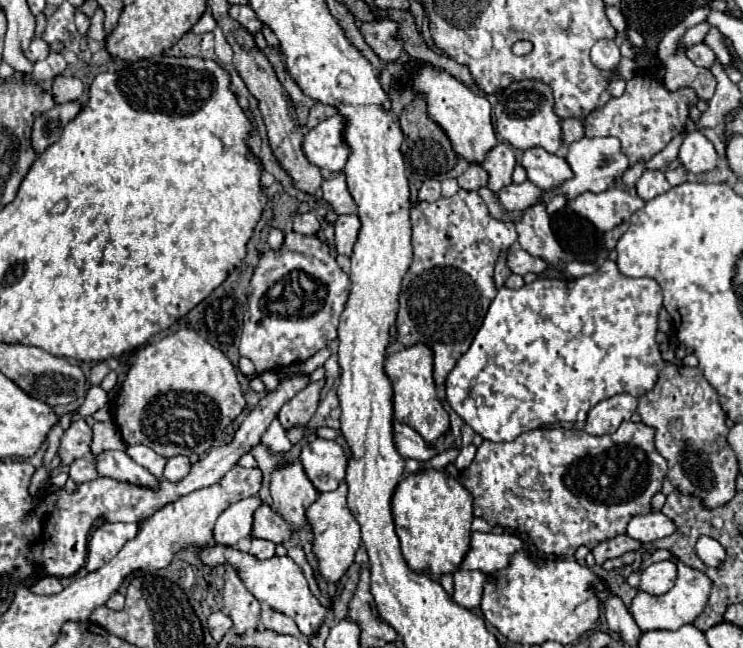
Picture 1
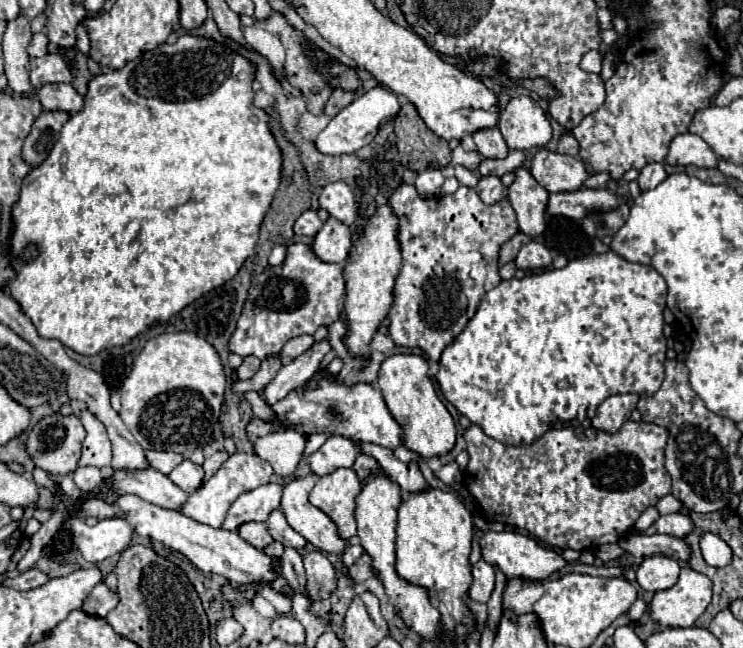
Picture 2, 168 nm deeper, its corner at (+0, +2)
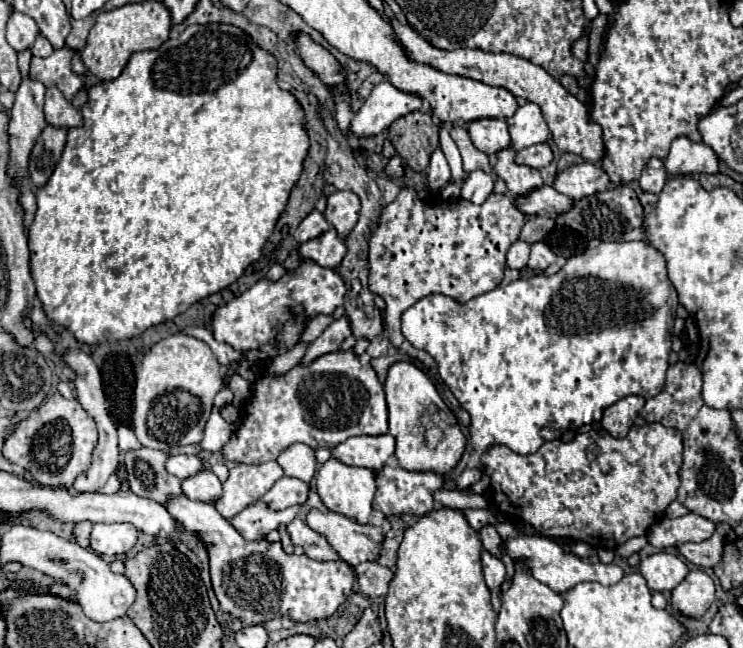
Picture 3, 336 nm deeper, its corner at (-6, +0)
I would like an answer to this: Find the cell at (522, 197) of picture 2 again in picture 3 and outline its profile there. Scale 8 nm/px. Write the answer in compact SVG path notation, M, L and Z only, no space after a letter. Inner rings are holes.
M512 149L500 151L498 163L496 163L496 173L498 173L500 179L506 181L510 195L516 199L516 197L532 193L534 189L542 187L544 183L542 183L538 169L532 169L532 167L526 167L526 165L516 165L514 155L516 153Z

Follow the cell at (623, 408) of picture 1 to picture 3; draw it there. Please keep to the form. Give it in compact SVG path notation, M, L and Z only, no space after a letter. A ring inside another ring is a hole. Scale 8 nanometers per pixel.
M628 395L614 405L606 407L602 417L602 427L614 435L614 437L626 437L630 427L634 425L634 419L638 417L638 411L644 407L644 397L640 395Z

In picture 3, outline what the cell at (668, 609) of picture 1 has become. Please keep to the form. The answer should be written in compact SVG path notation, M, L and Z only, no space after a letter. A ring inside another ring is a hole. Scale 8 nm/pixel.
M690 571L670 595L672 609L678 615L700 619L714 603L714 581L704 571Z

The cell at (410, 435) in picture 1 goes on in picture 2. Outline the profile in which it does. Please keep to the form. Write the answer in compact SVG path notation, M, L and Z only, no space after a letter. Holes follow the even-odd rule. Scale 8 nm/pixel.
M318 369L322 375L316 389L300 387L288 393L284 401L278 401L276 405L270 405L274 411L274 421L262 421L258 417L252 417L250 423L246 425L246 437L250 443L256 439L272 433L272 431L298 431L300 435L314 435L314 433L328 433L328 435L342 435L350 437L356 441L368 441L376 443L388 449L396 449L402 445L402 427L394 421L390 415L382 393L378 387L368 385L368 383L354 383L354 385L344 385L338 381L334 375L330 375L326 369Z

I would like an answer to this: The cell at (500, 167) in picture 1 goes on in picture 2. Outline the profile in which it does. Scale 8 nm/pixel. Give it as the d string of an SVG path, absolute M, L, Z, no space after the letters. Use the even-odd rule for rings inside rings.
M498 127L492 129L480 129L472 135L478 153L482 157L494 157L494 159L504 159L508 155L508 145L500 133Z

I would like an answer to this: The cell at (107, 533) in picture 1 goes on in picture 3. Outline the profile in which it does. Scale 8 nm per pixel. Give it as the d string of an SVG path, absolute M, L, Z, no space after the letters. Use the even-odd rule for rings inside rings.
M96 523L90 535L90 547L98 555L124 555L128 553L138 539L138 531L130 523Z

